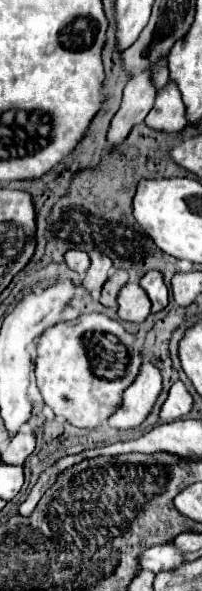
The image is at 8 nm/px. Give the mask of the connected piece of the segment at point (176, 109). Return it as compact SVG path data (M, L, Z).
M172 81L156 95L156 103L144 123L154 131L164 133L180 133L186 127L182 99L178 97L178 87L174 87Z

